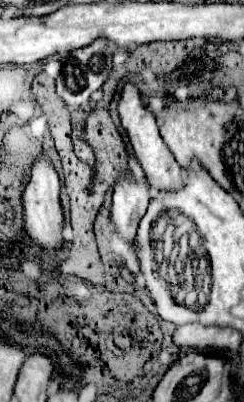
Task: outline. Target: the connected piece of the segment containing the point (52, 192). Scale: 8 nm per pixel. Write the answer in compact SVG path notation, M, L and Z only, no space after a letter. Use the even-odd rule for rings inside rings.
M40 153L32 165L32 175L30 175L30 183L24 189L24 225L26 225L26 233L32 239L32 243L40 245L44 251L52 251L52 249L60 249L64 245L62 239L62 207L60 207L60 177L50 161L50 157L46 157L44 153Z

